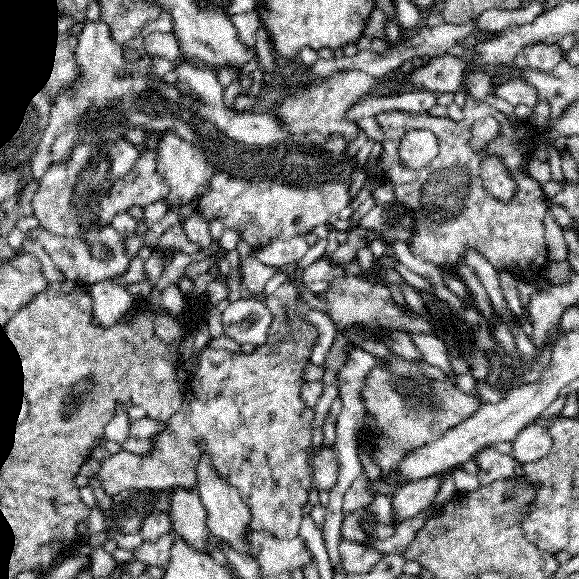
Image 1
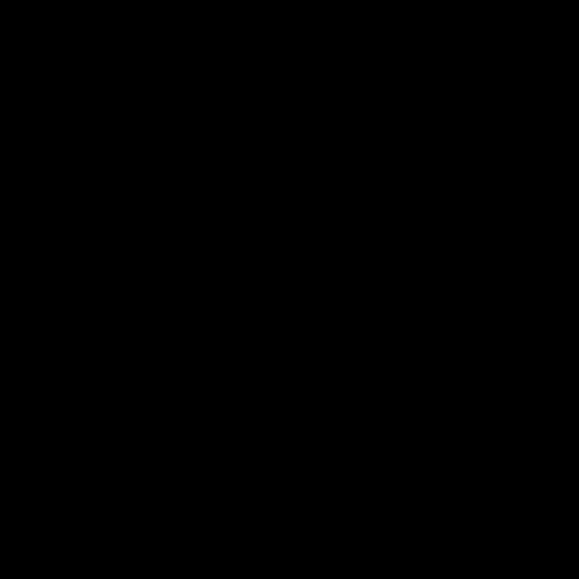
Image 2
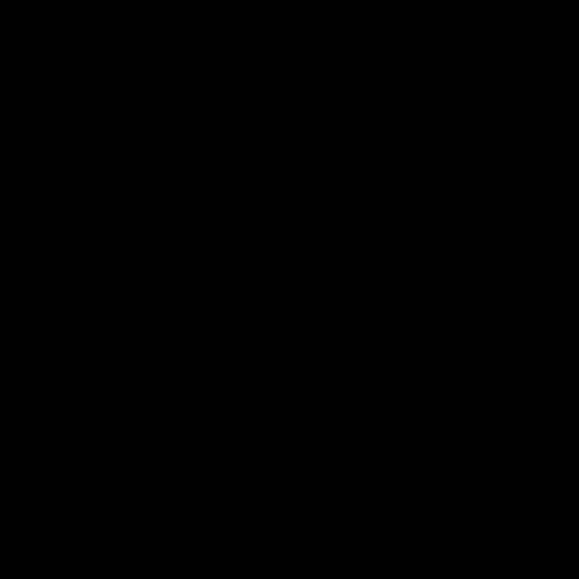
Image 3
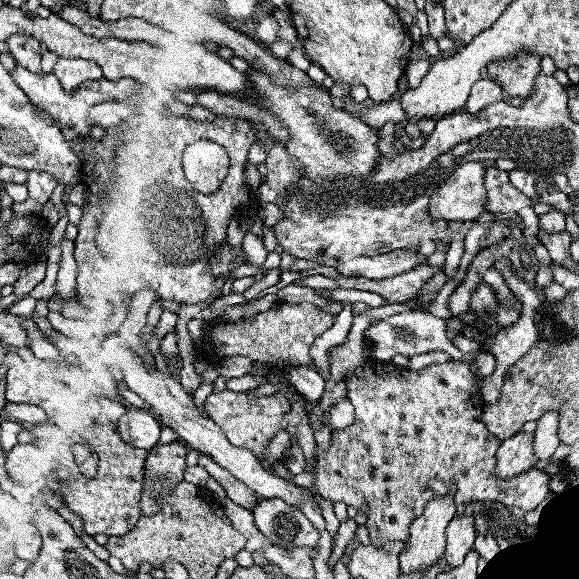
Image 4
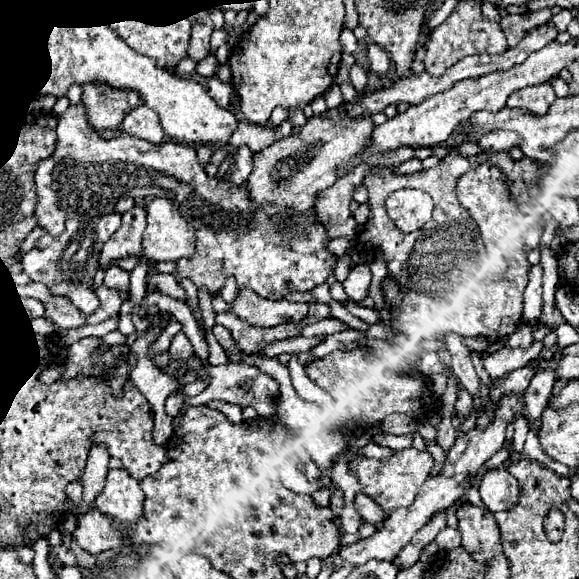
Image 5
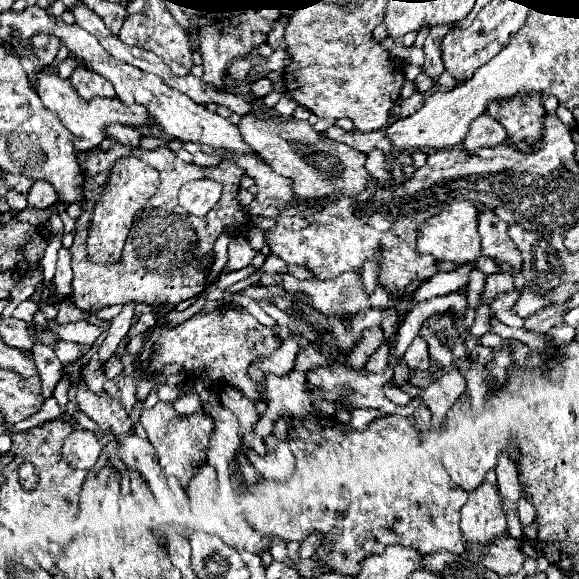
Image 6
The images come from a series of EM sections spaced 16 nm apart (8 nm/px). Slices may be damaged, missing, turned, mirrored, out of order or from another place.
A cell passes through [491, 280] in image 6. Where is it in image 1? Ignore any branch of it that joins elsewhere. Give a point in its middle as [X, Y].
[125, 224]

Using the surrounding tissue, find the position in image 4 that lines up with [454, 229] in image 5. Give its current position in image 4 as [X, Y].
[161, 190]

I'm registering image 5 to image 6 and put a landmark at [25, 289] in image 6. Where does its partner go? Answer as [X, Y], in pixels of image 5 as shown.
[570, 310]

